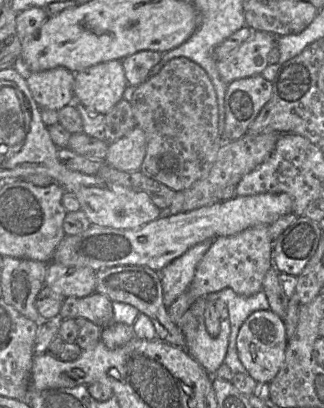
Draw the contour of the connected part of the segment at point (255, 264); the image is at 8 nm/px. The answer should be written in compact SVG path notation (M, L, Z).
M257 225L235 235L215 238L198 263L187 290L168 307L171 321L177 324L197 299L210 293L217 293L226 288L244 297L258 293L262 290L264 277L271 267L274 267L273 240L269 235L268 225Z

